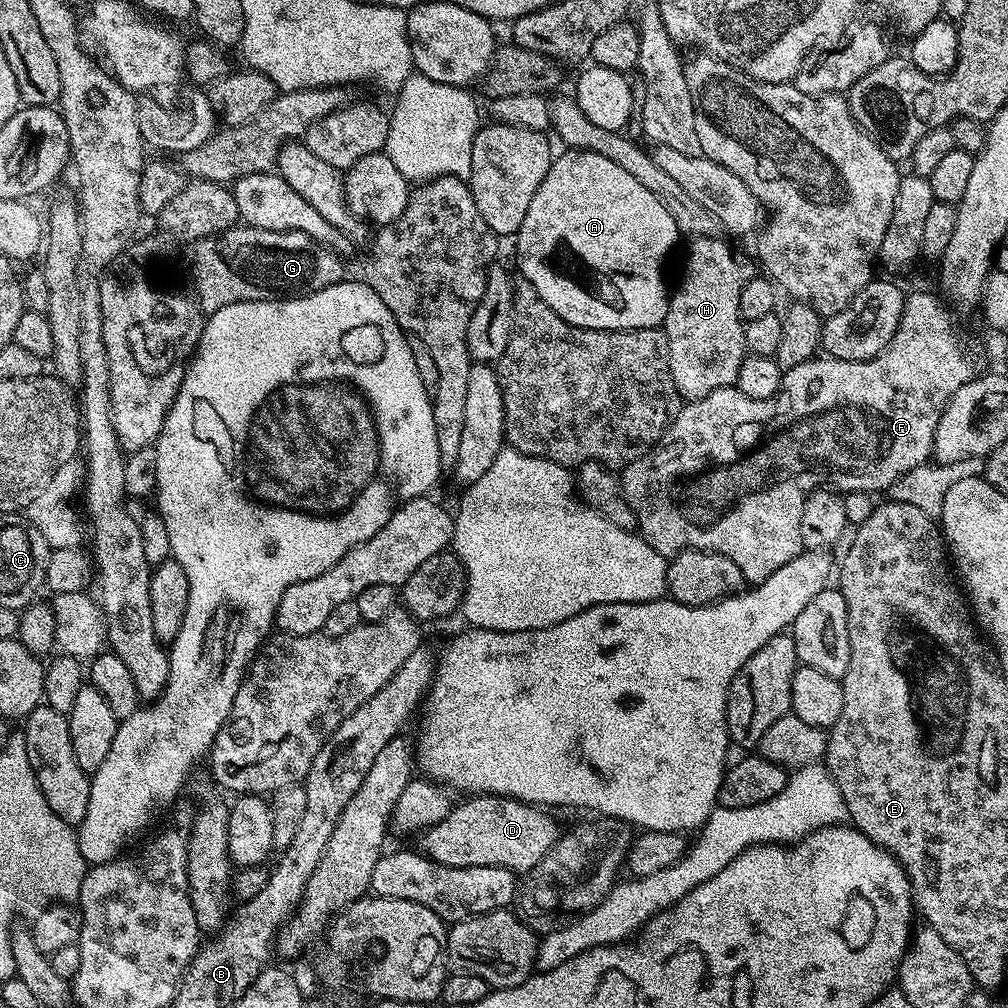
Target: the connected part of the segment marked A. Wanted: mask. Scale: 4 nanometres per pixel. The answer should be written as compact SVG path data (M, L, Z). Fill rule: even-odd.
M568 150L565 156L557 155L552 161L546 178L542 178L542 186L538 186L538 194L534 194L534 202L530 202L530 210L526 210L526 218L522 218L522 226L516 231L514 243L516 243L516 256L520 259L519 275L527 278L530 286L538 290L540 300L550 306L566 322L570 322L579 328L658 328L661 327L668 313L670 303L670 287L664 281L664 259L676 248L676 243L682 240L680 227L670 218L670 210L642 186L632 175L626 174L622 166L610 162L610 158L602 158L602 154Z

